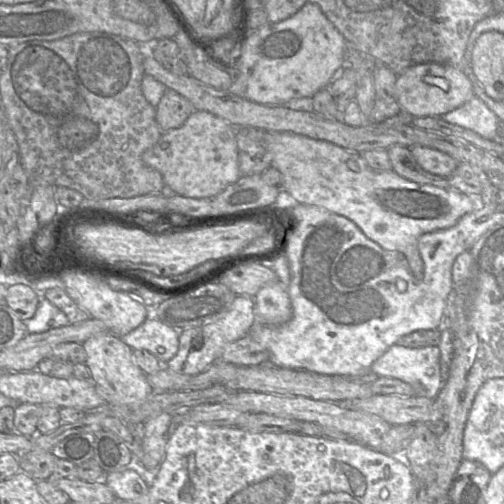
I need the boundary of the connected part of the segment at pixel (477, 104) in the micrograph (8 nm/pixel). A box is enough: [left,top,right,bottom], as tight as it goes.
[442,95,500,141]

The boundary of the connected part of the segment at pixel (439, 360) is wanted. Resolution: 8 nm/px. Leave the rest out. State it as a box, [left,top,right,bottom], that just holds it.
[370,329,454,399]

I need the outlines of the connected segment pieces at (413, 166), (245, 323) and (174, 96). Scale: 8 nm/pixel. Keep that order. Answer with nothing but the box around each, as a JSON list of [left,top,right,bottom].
[[387,145,454,190],[163,295,256,375],[156,89,194,132]]

